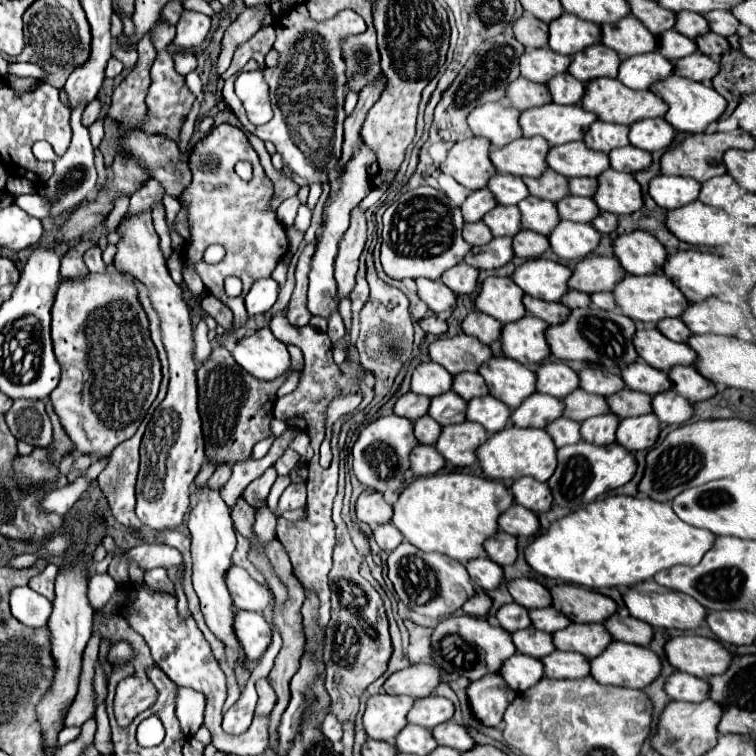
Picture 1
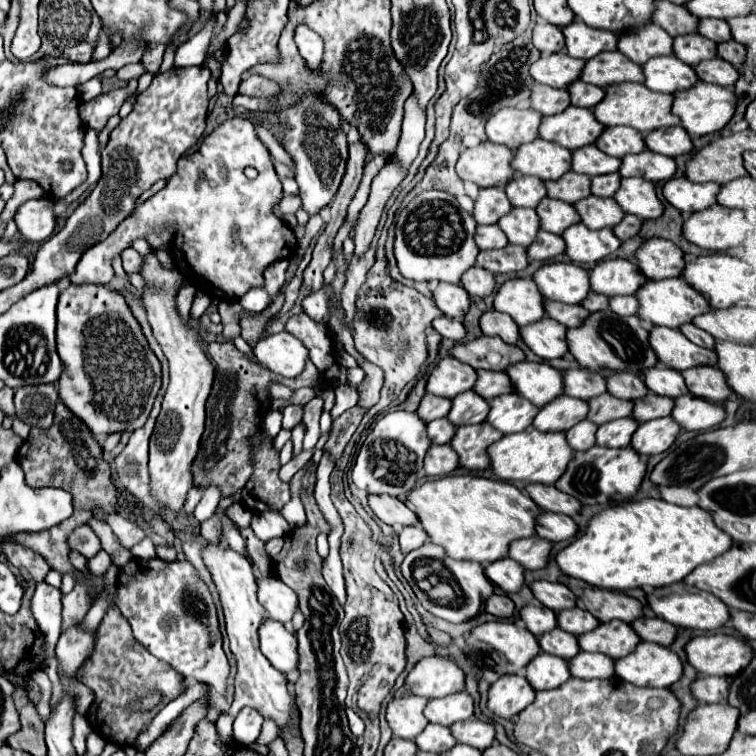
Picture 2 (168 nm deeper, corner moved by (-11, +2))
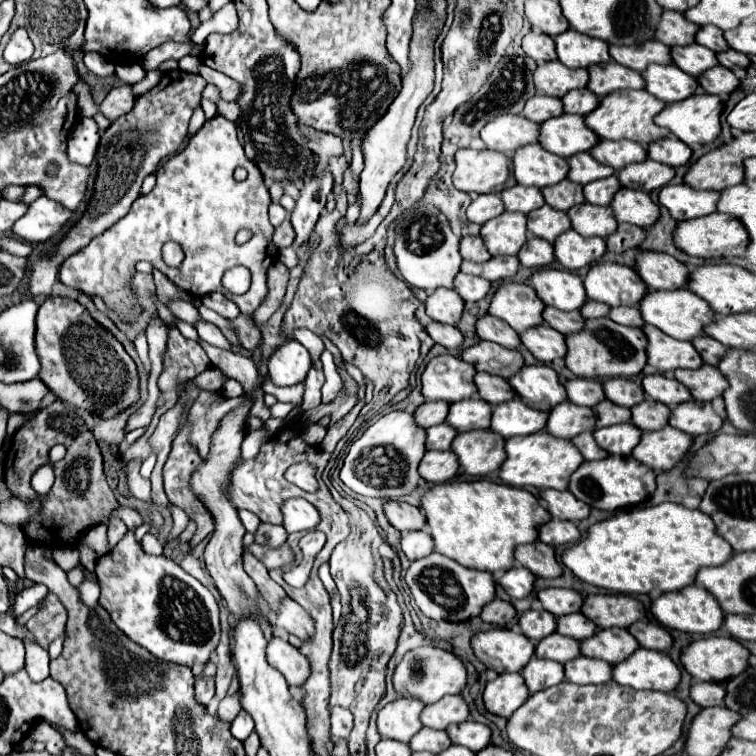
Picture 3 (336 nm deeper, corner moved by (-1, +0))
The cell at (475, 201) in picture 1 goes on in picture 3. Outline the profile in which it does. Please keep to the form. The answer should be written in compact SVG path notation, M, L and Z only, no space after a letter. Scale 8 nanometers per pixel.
M479 194L467 208L467 218L469 222L475 224L485 224L487 220L499 216L501 212L505 212L503 202L497 194Z

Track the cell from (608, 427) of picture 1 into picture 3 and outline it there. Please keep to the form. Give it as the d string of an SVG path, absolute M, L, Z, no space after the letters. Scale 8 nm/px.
M631 422L625 424L617 424L617 426L609 426L609 428L597 428L593 432L597 444L607 450L609 454L617 454L617 456L631 456L633 448L639 444L641 440L641 430L637 426L633 426Z

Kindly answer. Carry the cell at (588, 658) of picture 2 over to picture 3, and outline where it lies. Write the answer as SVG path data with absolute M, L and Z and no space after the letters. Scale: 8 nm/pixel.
M579 656L565 664L565 678L575 684L605 684L611 680L611 672L611 664L585 656Z

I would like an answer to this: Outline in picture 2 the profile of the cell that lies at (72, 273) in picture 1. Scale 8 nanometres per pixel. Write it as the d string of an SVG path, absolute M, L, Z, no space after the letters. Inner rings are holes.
M239 116L229 118L203 140L203 144L199 146L197 152L193 152L191 156L183 156L179 160L175 176L171 176L167 180L167 186L161 192L151 196L147 202L139 204L137 210L127 220L123 220L103 242L91 246L91 250L87 250L87 254L83 254L83 258L79 260L79 266L69 276L69 280L73 284L89 284L89 282L91 284L109 284L109 280L113 278L111 260L115 254L129 248L135 238L145 238L149 232L159 230L161 224L175 222L177 232L171 242L171 252L175 254L175 264L181 262L181 272L187 262L195 274L199 274L201 278L207 280L205 282L207 288L215 290L215 292L209 292L213 298L237 302L243 294L247 294L247 290L251 290L263 282L263 270L267 266L271 266L273 262L277 262L281 258L287 258L283 254L287 250L291 250L291 246L287 242L287 238L293 236L291 228L271 212L273 204L281 196L283 196L281 182L275 174L269 150L255 134L255 126L249 120L239 118ZM245 166L257 168L259 176L255 180L249 180L243 174ZM233 230L237 230L239 242L233 238Z

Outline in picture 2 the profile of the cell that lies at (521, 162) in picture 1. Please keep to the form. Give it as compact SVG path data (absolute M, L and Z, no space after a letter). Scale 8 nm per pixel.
M537 138L517 148L511 168L541 180L557 180L571 170L571 152L557 142Z

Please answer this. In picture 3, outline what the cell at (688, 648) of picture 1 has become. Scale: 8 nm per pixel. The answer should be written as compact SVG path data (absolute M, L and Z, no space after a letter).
M709 636L709 638L701 638L701 640L691 642L683 650L681 662L683 662L685 670L699 682L727 682L749 668L749 650L733 638Z

